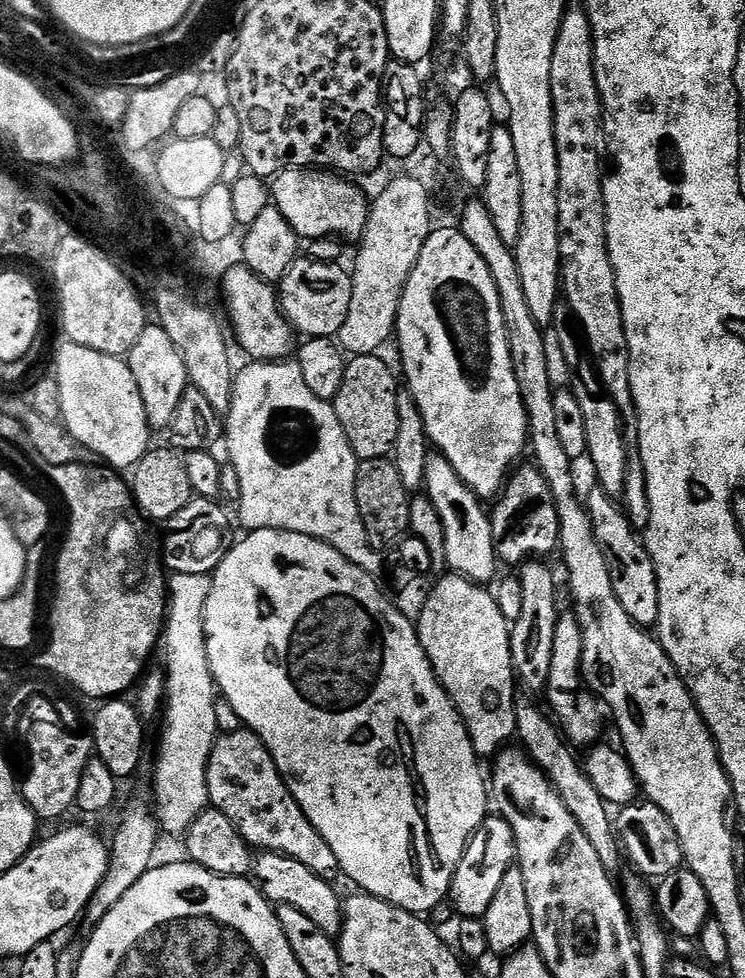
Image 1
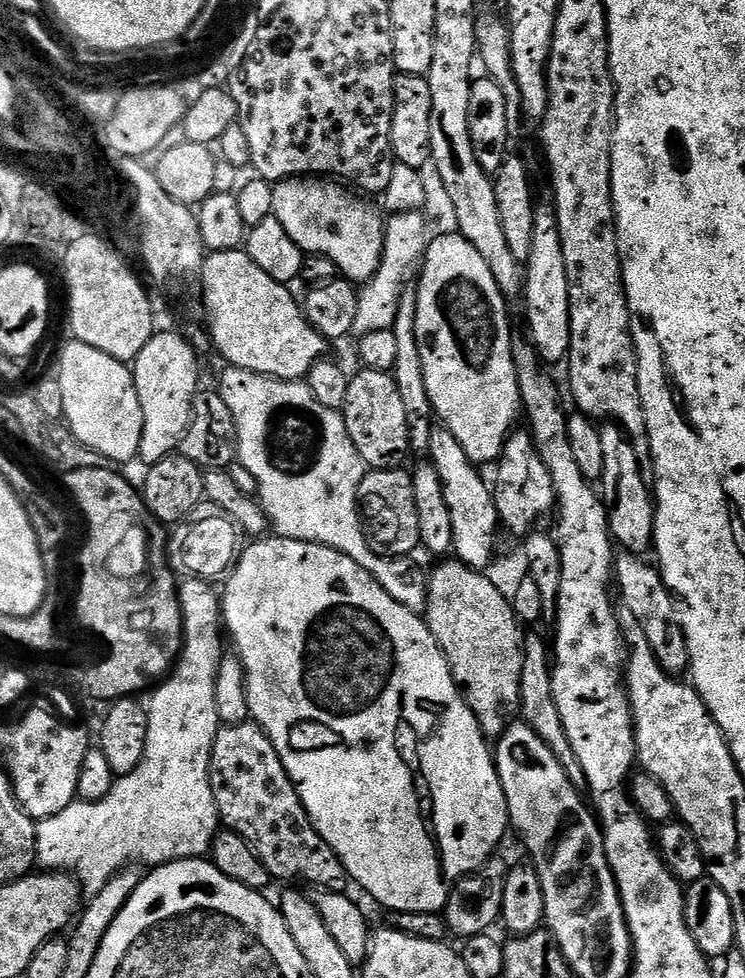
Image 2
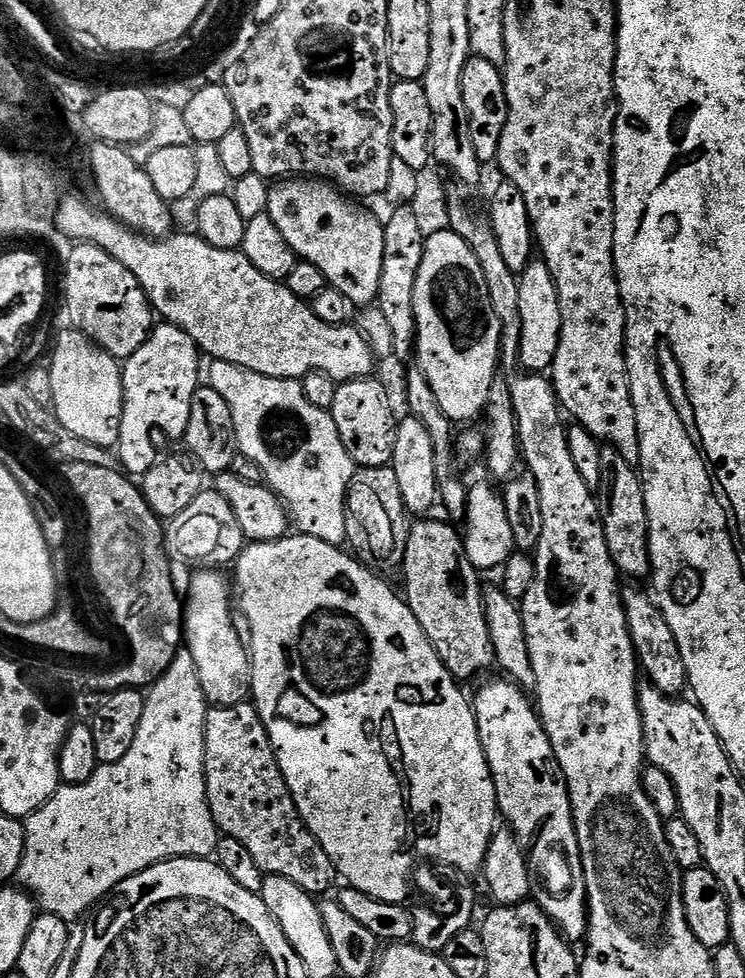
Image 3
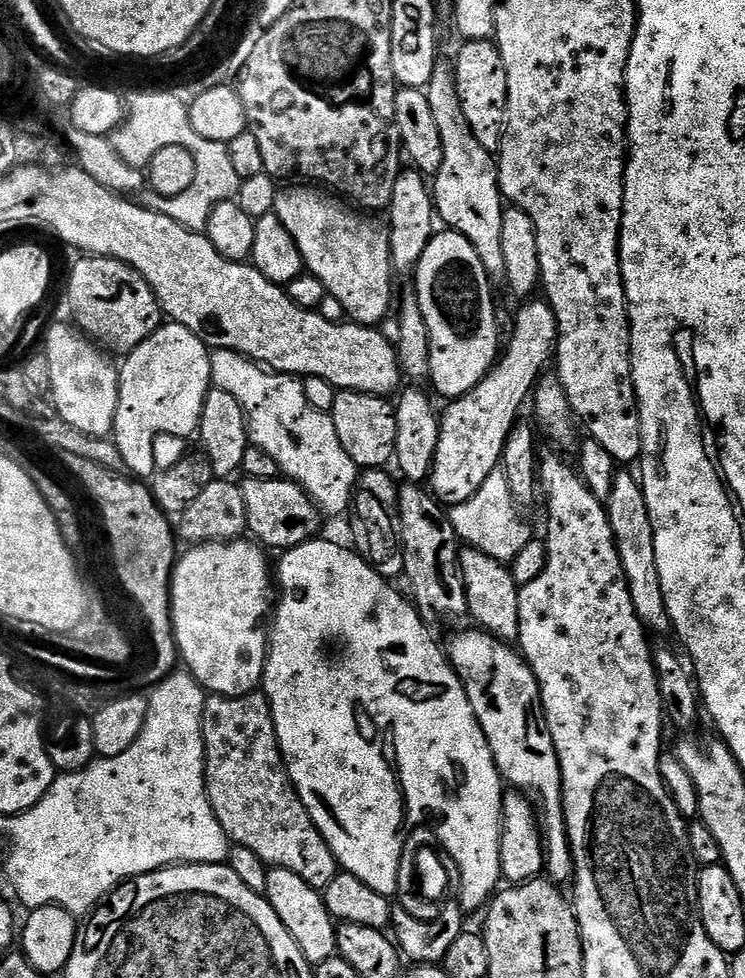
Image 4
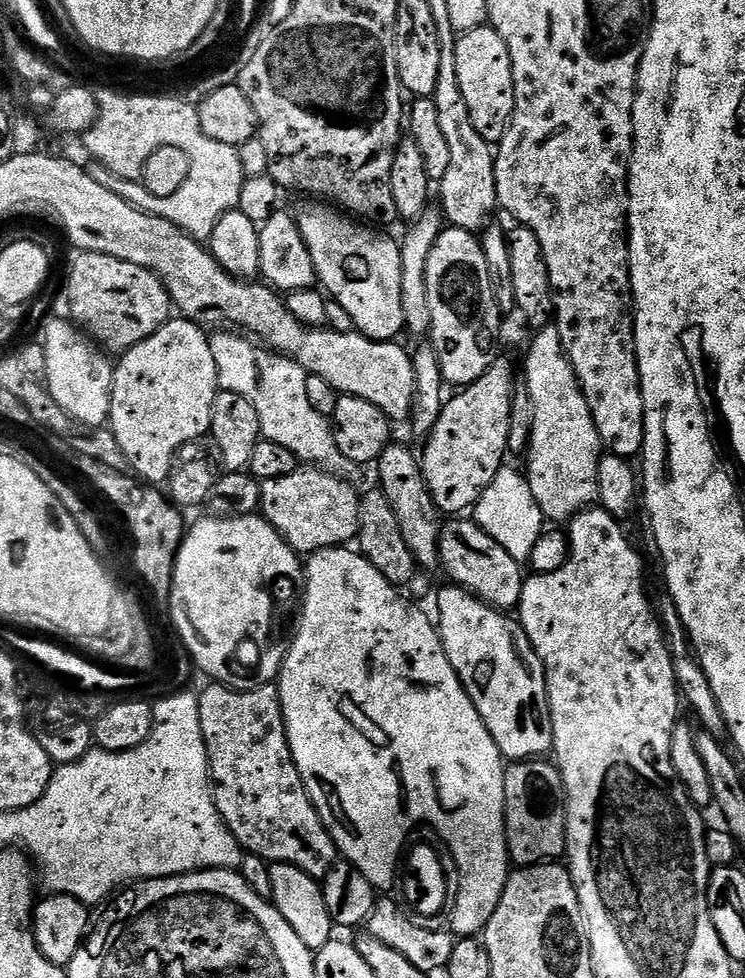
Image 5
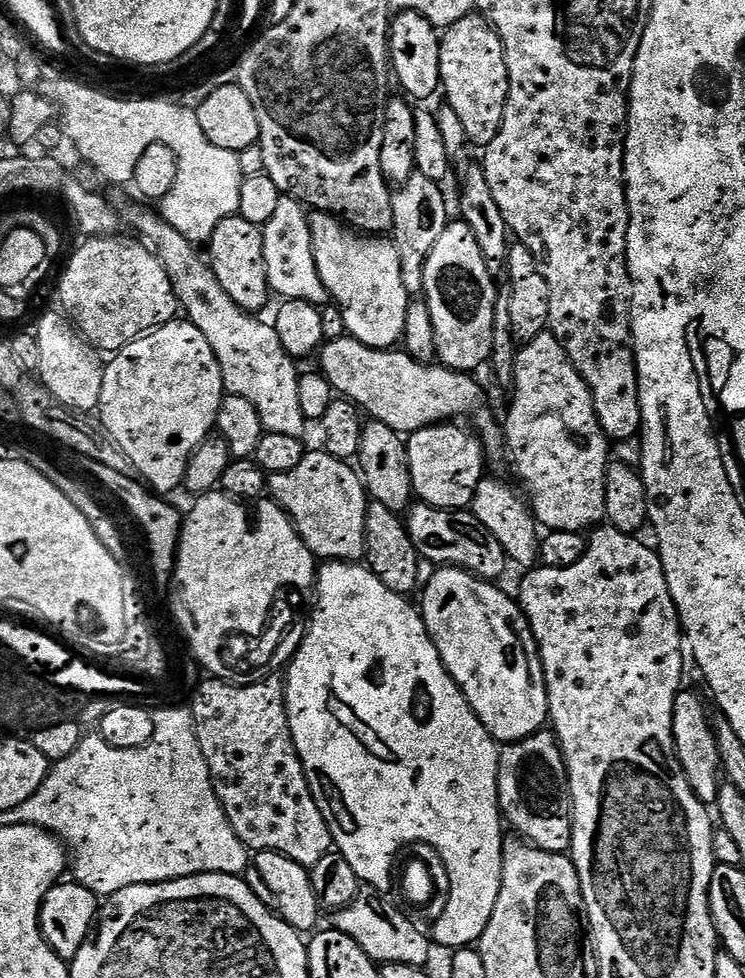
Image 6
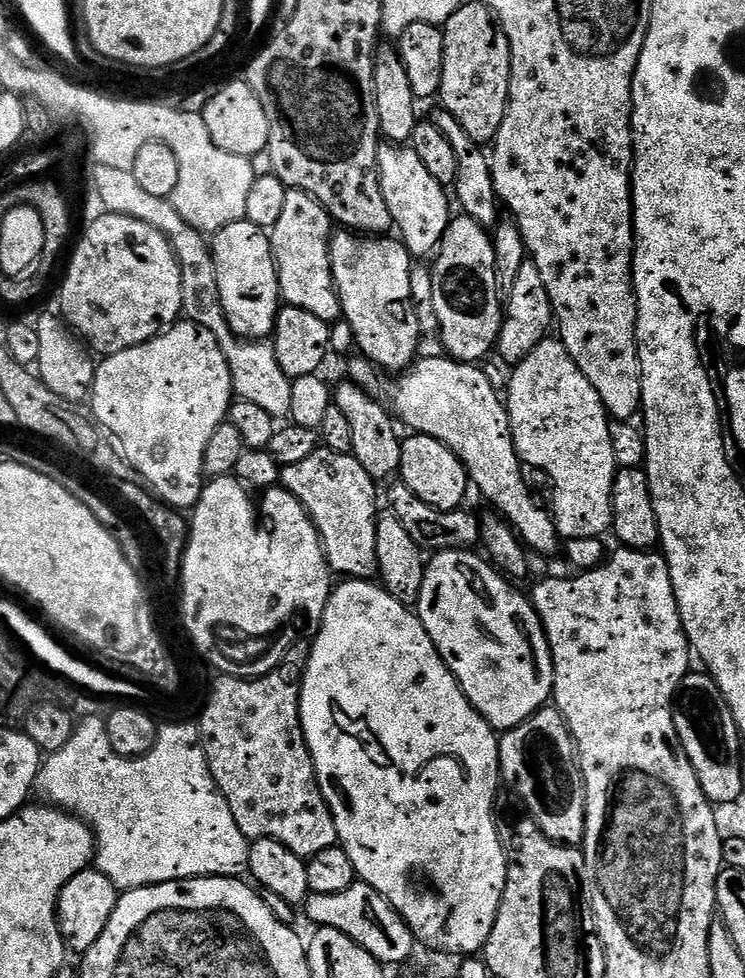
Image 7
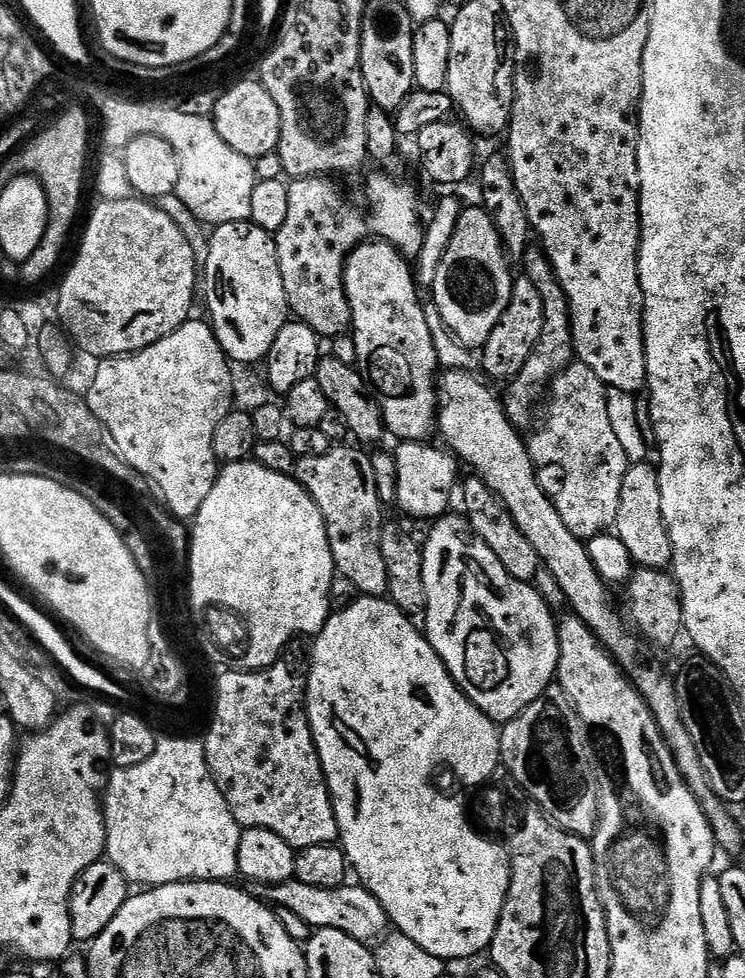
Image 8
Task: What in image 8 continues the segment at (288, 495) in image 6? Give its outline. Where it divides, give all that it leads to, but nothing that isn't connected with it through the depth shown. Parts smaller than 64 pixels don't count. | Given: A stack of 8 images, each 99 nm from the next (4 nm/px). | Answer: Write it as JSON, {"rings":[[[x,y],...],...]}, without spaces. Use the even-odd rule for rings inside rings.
{"rings":[[[334,446],[319,458],[302,458],[294,464],[294,475],[314,498],[326,522],[326,534],[334,558],[334,566],[341,577],[345,576],[360,596],[387,597],[388,579],[386,561],[380,549],[380,511],[378,486],[374,486],[374,466],[367,451]]]}

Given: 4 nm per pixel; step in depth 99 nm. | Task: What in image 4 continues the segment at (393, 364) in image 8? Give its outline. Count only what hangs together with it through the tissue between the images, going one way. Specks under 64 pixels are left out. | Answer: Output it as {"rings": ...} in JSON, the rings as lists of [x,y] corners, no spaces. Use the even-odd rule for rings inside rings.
{"rings":[[[312,186],[300,187],[304,188],[281,187],[277,191],[274,214],[282,222],[282,226],[290,230],[304,259],[305,269],[320,279],[327,295],[342,302],[344,315],[349,321],[361,326],[379,325],[379,320],[394,308],[394,269],[387,231],[381,225],[379,228],[378,225],[371,224],[367,215],[343,203],[336,204],[335,195],[325,194]]]}

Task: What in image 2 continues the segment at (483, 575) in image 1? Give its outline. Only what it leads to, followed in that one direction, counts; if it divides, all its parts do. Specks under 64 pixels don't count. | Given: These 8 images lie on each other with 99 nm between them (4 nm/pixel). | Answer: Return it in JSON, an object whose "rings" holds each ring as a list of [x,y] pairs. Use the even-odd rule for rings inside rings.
{"rings":[[[436,426],[428,433],[426,445],[427,459],[437,471],[441,484],[441,497],[445,499],[446,509],[450,516],[450,530],[452,531],[451,551],[455,559],[461,564],[477,570],[487,569],[494,559],[491,552],[491,536],[498,526],[496,507],[492,501],[491,487],[480,477],[477,465],[466,454],[466,450],[450,434],[450,430],[443,426]]]}

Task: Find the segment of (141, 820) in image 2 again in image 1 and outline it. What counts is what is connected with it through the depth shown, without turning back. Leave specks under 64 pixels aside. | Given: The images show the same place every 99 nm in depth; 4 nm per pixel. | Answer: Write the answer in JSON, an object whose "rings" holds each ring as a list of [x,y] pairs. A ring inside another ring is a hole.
{"rings":[[[171,573],[167,577],[168,599],[166,627],[162,633],[163,643],[168,643],[168,668],[166,667],[166,699],[162,705],[164,729],[160,732],[160,753],[156,756],[156,800],[154,811],[165,833],[187,833],[198,813],[209,807],[206,770],[212,748],[216,745],[218,729],[216,726],[216,706],[218,689],[212,678],[206,654],[204,637],[204,603],[210,598],[211,575]]]}

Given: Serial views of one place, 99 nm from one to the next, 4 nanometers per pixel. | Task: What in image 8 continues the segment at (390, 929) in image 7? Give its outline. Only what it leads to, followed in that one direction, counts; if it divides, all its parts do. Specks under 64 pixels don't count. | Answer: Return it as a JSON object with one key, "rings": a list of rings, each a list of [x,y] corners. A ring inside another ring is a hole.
{"rings":[[[295,878],[281,884],[252,884],[250,891],[253,896],[263,897],[269,905],[291,910],[295,916],[302,918],[312,929],[329,928],[330,930],[342,930],[342,934],[350,934],[358,942],[369,946],[375,945],[381,938],[389,935],[390,921],[386,910],[363,886],[348,888],[319,888],[318,886],[306,886],[306,882]]]}

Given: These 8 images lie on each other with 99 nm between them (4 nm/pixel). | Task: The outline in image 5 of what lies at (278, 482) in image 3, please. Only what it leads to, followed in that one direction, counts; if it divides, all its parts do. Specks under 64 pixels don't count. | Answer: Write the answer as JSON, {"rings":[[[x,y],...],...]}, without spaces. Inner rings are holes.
{"rings":[[[232,330],[217,331],[210,339],[210,350],[214,356],[219,387],[225,392],[242,394],[242,398],[246,398],[246,402],[254,406],[263,439],[284,448],[290,455],[296,457],[297,461],[305,465],[323,466],[328,470],[340,470],[336,468],[345,467],[344,455],[336,448],[329,421],[322,414],[318,414],[314,406],[310,406],[310,397],[306,395],[306,382],[309,375],[301,364],[253,342],[247,335],[237,334]]]}

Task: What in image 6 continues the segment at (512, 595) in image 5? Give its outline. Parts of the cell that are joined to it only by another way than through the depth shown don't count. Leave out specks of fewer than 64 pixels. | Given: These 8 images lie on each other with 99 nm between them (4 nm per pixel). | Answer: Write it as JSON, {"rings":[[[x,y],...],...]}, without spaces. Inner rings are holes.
{"rings":[[[413,502],[406,513],[406,527],[416,551],[432,566],[465,568],[472,575],[489,582],[499,581],[499,576],[510,567],[510,559],[498,538],[479,521],[472,510],[449,510]]]}

